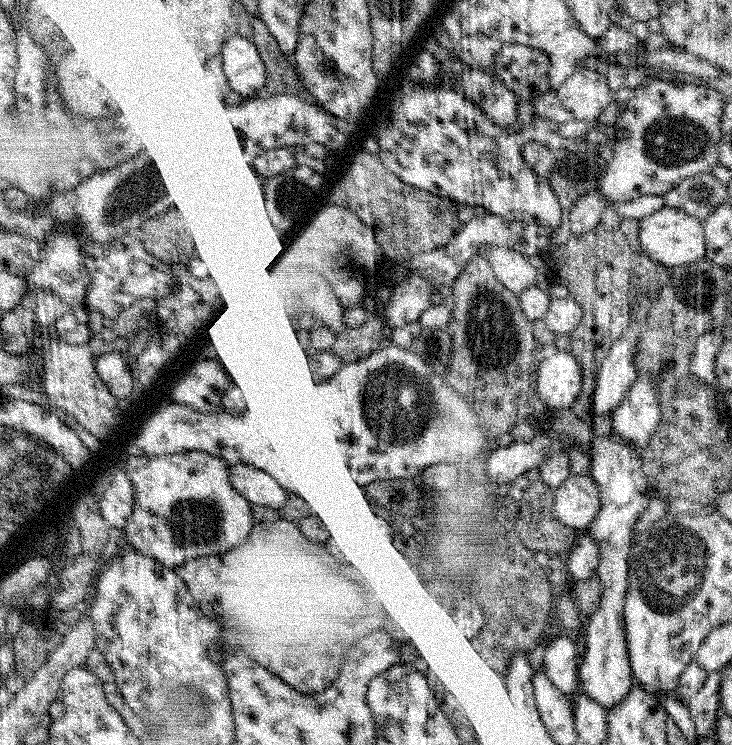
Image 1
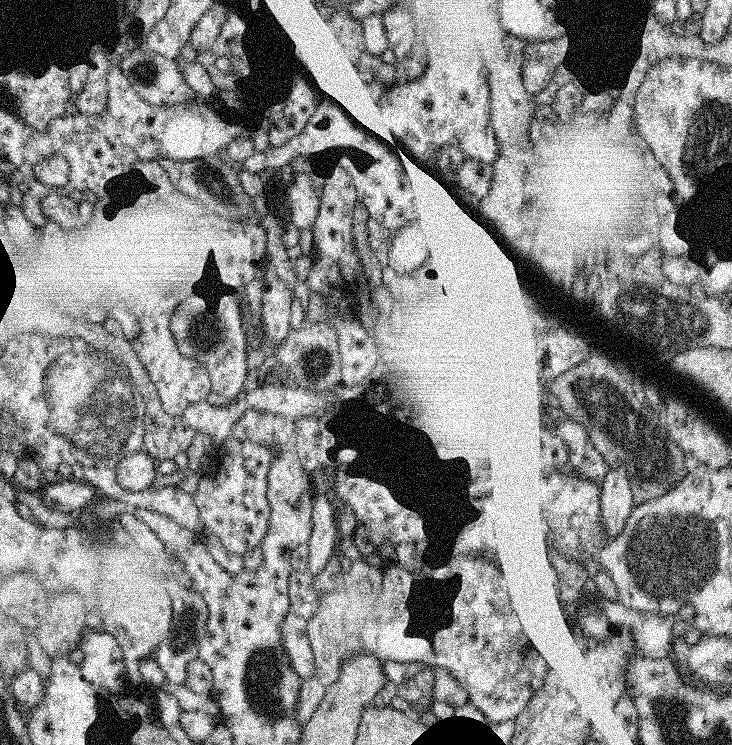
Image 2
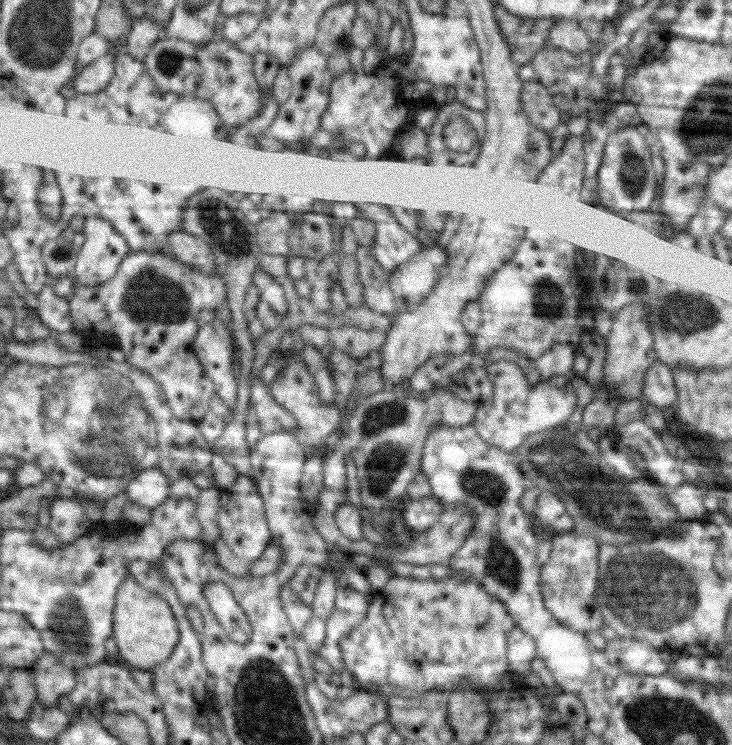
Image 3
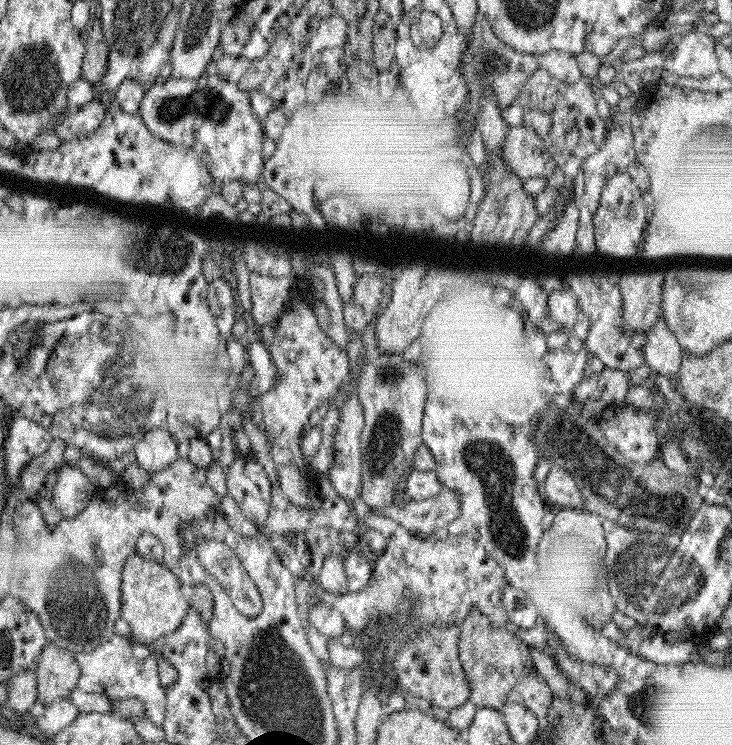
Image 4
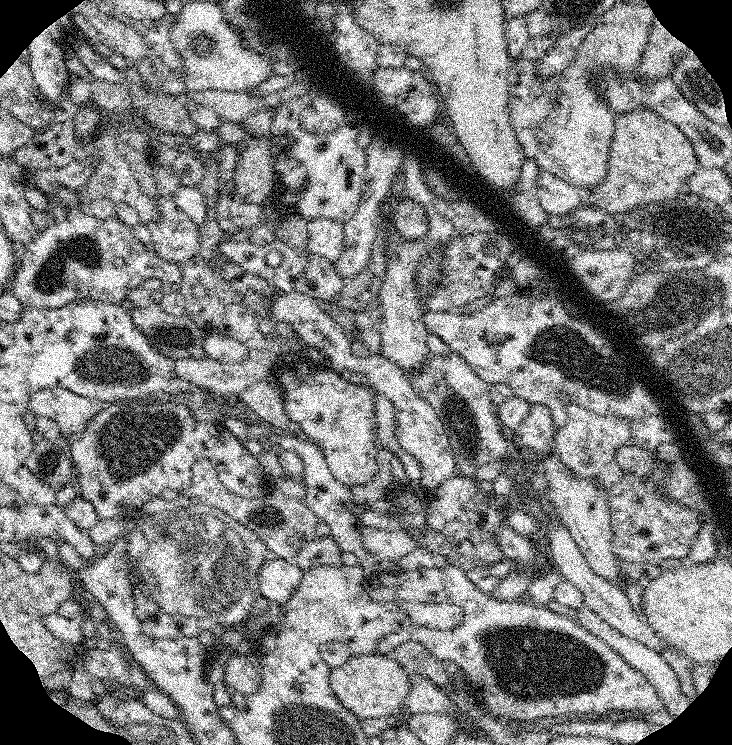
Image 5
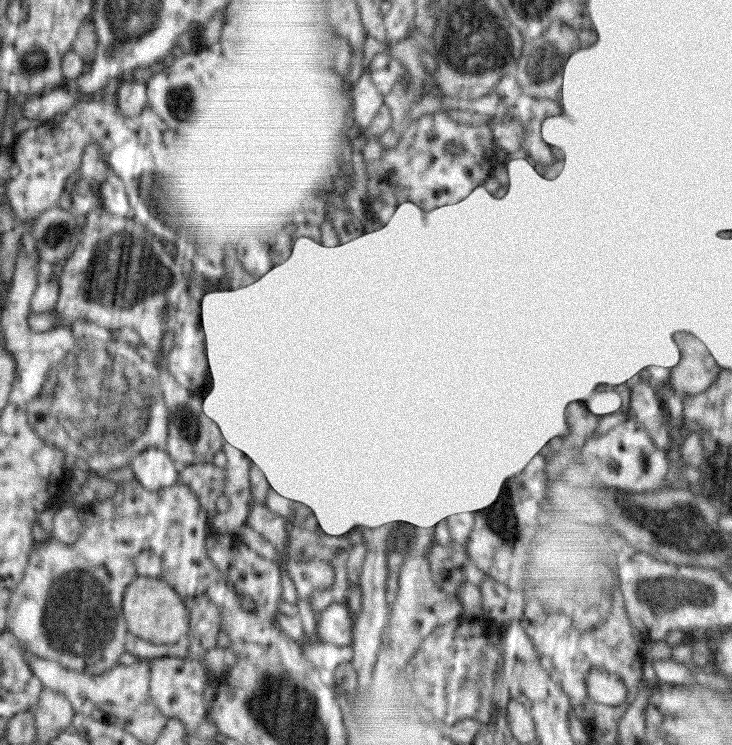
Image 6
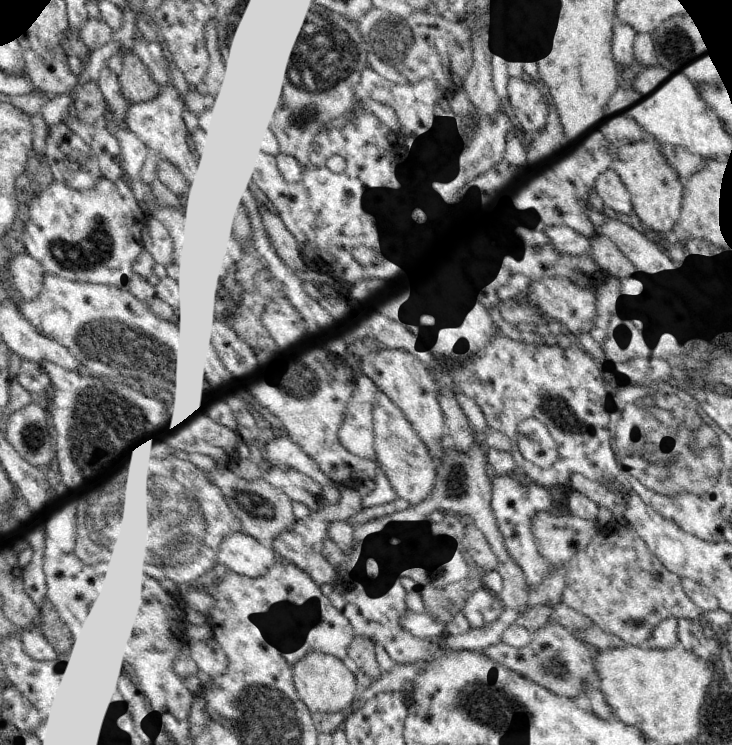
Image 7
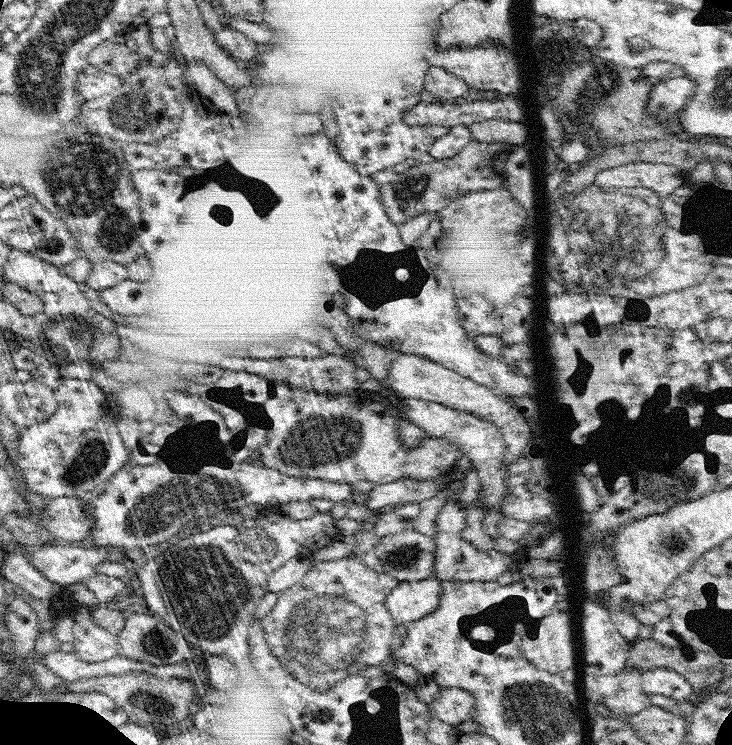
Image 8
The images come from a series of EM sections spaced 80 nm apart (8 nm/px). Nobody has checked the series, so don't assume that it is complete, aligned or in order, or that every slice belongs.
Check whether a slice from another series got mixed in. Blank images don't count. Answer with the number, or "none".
1

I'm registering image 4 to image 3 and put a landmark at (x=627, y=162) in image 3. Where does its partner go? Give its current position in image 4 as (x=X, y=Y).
(x=620, y=206)

